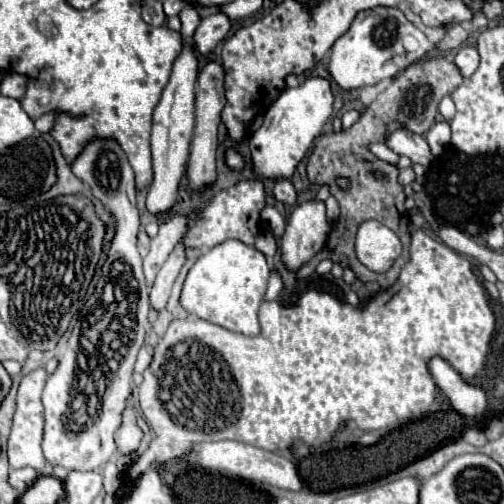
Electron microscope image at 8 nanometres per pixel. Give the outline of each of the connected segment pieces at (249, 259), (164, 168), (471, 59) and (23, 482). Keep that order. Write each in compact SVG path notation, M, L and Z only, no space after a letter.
M237 239L223 241L205 251L189 269L181 291L181 305L187 313L199 319L221 325L243 335L257 335L261 331L257 311L265 297L269 279L269 265L263 253Z
M185 5L183 11L179 13L181 19L181 35L185 39L185 49L177 57L173 65L173 73L169 83L163 89L161 101L155 107L153 113L153 131L151 131L151 151L153 151L153 181L147 191L147 209L151 213L167 213L177 199L177 189L179 181L185 173L185 163L189 159L189 147L191 147L191 137L193 137L193 101L195 101L195 81L197 81L197 57L195 51L191 49L191 33L199 25L199 13L195 7Z
M465 45L461 47L455 57L453 57L455 65L459 67L459 71L463 73L463 77L469 77L471 73L475 73L475 69L479 67L479 53L475 45Z
M23 467L23 469L11 471L9 481L11 481L11 485L17 487L19 491L25 491L25 489L29 489L29 487L35 483L37 477L39 477L39 473L37 473L33 467Z

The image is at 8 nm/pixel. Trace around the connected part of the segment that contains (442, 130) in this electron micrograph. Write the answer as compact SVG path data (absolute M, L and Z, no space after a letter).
M439 121L435 123L427 133L425 133L425 139L431 147L431 153L435 157L439 157L439 153L443 153L443 149L449 145L449 137L451 137L451 131L449 131L449 123L447 121Z

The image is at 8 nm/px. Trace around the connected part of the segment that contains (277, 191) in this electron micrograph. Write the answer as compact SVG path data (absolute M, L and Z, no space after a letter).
M275 179L273 195L275 195L275 199L277 199L277 201L287 203L287 205L295 203L295 199L297 199L295 189L293 189L293 185L291 185L291 181L289 181L289 179Z

